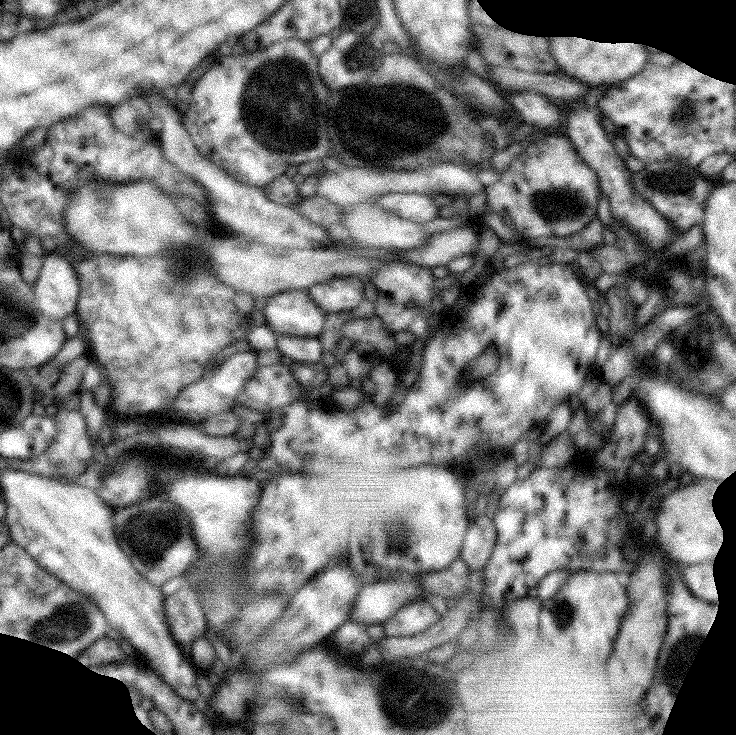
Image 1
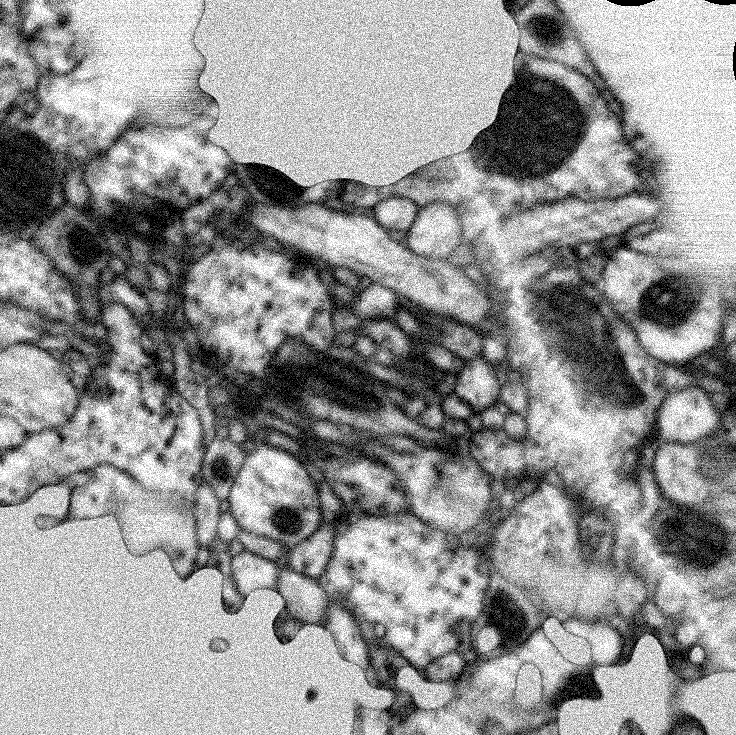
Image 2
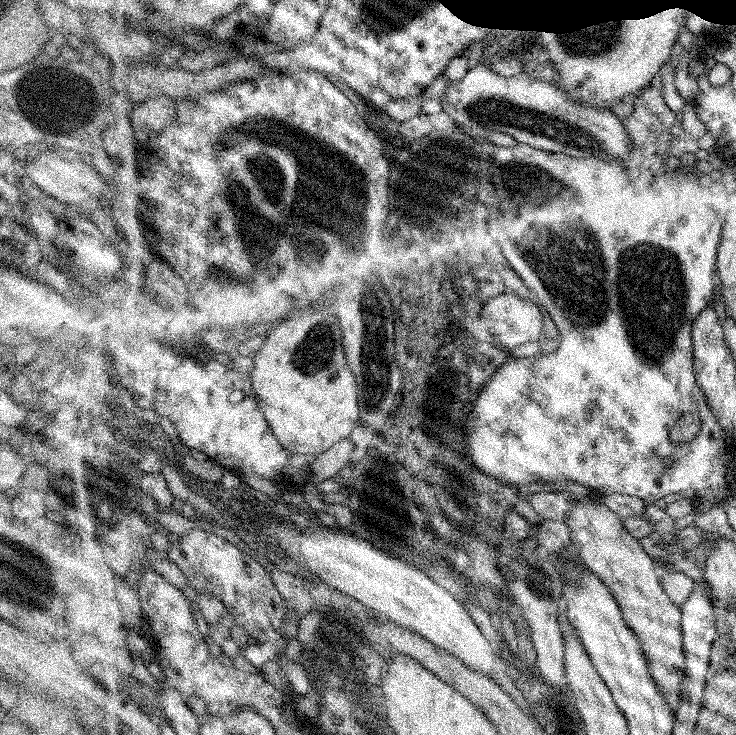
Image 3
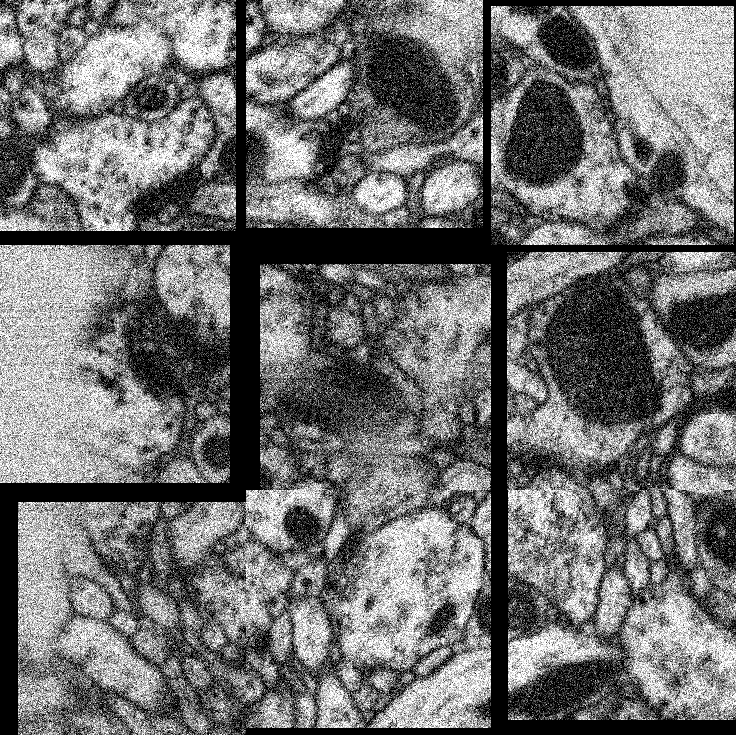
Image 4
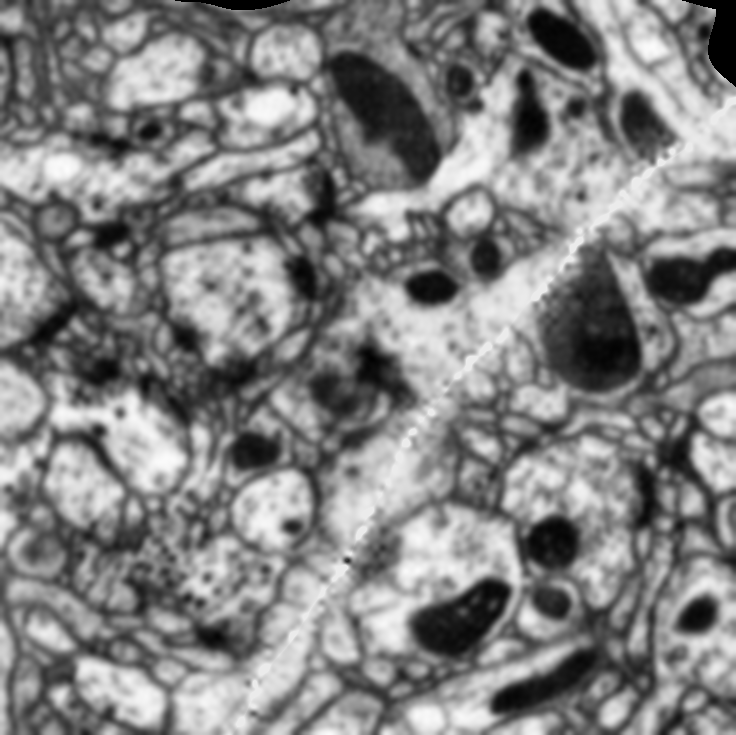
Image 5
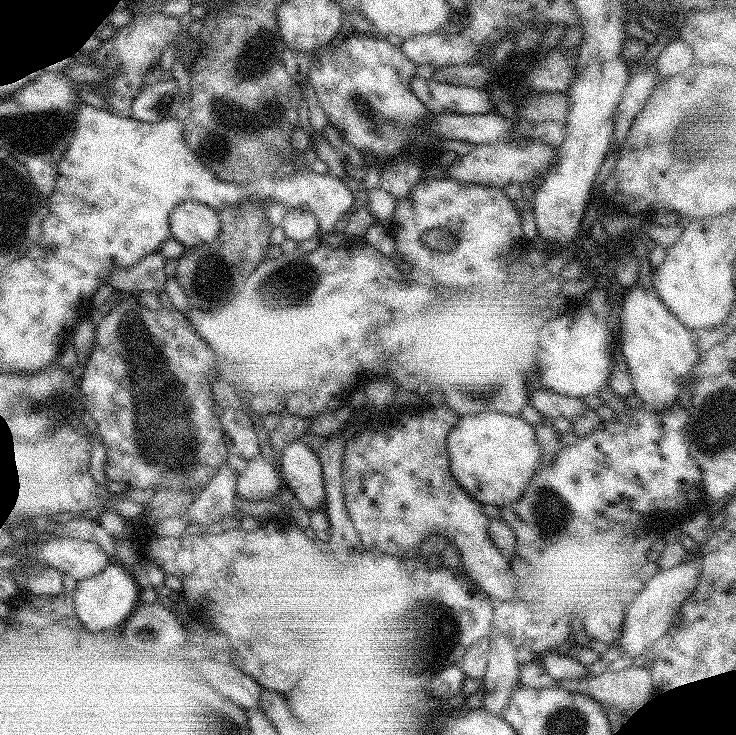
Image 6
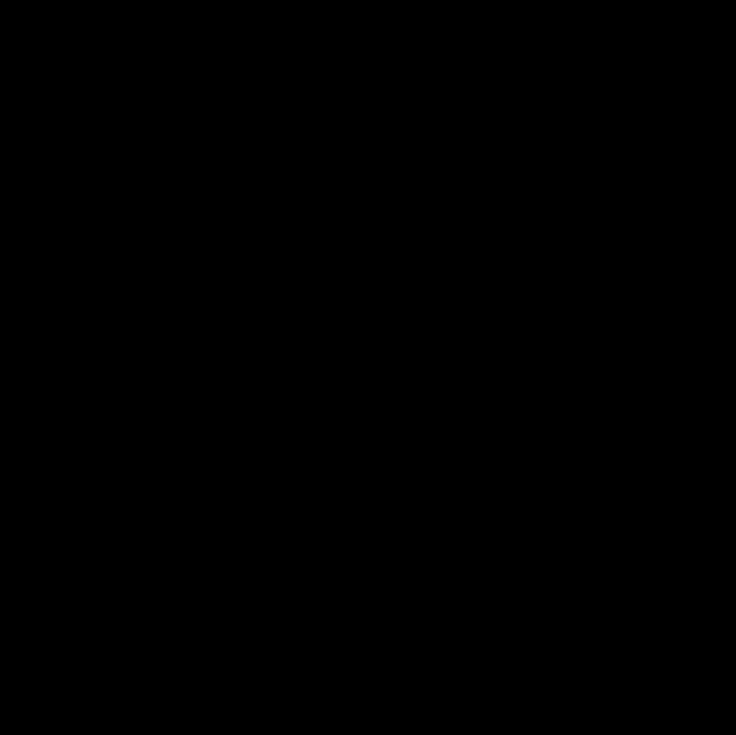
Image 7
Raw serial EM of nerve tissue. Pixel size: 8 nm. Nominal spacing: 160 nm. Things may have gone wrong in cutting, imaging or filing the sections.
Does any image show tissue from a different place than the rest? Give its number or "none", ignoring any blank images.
3

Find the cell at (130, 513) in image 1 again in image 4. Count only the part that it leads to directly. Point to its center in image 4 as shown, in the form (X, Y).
(518, 610)

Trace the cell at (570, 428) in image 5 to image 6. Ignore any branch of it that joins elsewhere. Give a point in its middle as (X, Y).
(215, 503)

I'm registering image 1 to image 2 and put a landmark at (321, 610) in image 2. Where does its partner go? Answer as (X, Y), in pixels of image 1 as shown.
(325, 616)

